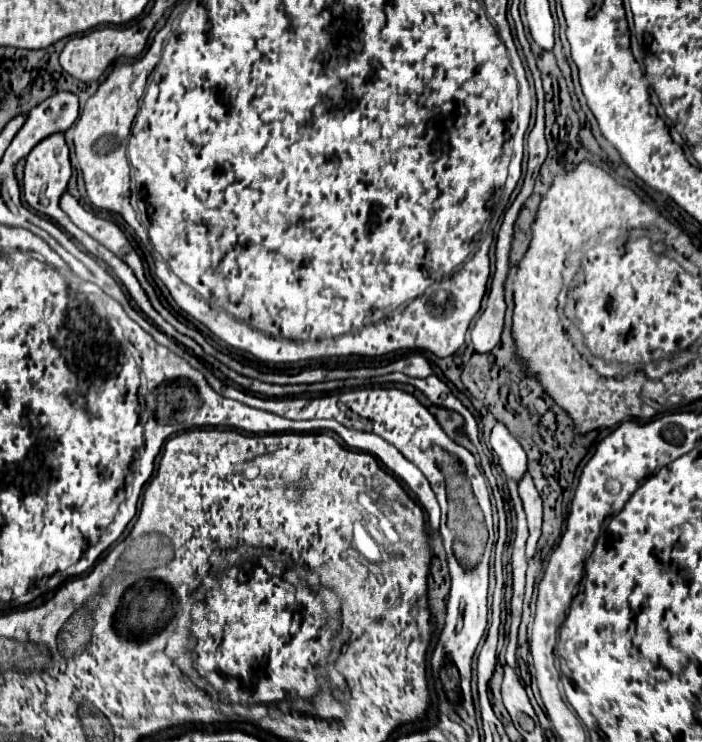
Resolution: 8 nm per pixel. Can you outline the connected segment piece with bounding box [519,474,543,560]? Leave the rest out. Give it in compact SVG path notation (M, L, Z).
M529 474L523 476L523 480L519 482L519 498L523 502L525 514L527 514L527 526L529 526L529 540L527 540L527 560L533 558L535 548L537 548L537 540L541 536L541 516L543 516L543 504L541 504L541 496L531 480Z

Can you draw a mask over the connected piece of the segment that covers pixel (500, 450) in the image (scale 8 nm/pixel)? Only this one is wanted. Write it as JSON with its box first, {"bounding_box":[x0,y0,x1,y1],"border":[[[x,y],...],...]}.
{"bounding_box":[491,422,527,482],"border":[[[497,422],[491,432],[491,448],[499,458],[499,466],[503,468],[503,474],[519,482],[521,476],[527,472],[527,454],[501,422]]]}

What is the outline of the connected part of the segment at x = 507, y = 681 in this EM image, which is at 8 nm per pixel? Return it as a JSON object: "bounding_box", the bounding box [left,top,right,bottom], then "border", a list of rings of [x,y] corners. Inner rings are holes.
{"bounding_box":[501,666,537,726],"border":[[[505,666],[505,678],[503,678],[503,686],[501,686],[501,696],[503,696],[503,704],[505,704],[507,712],[511,714],[515,726],[519,726],[517,724],[517,714],[519,712],[529,714],[537,724],[537,716],[535,716],[535,712],[533,712],[533,708],[529,704],[525,688],[519,682],[519,676],[515,674],[515,670],[509,668],[509,666]]]}

